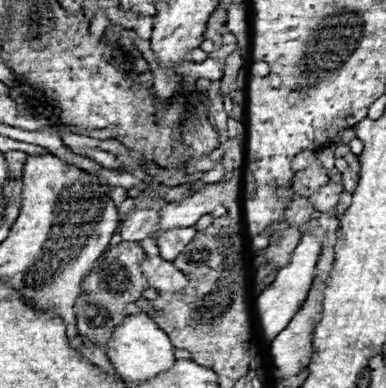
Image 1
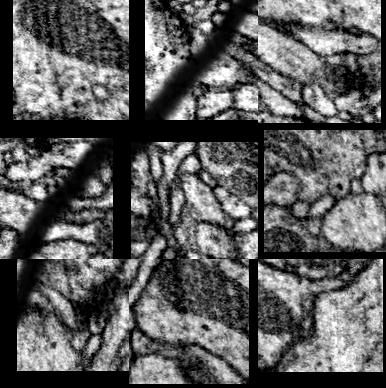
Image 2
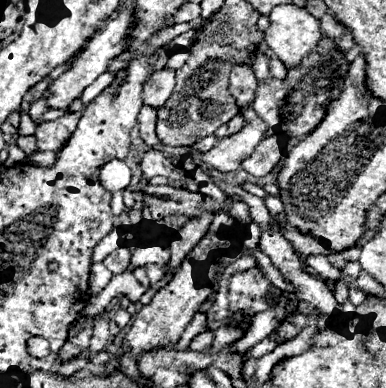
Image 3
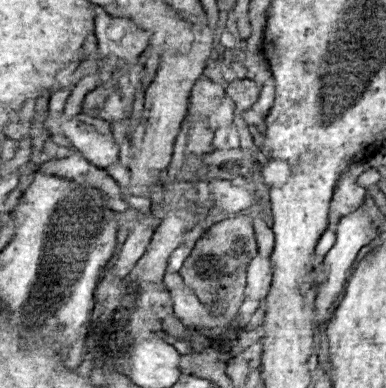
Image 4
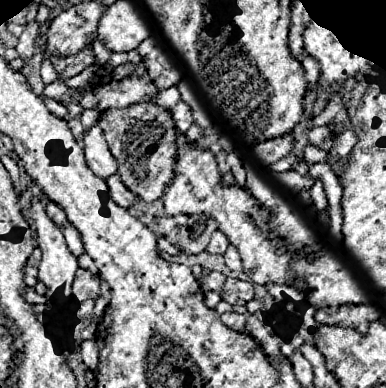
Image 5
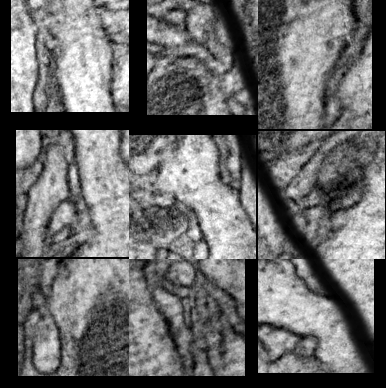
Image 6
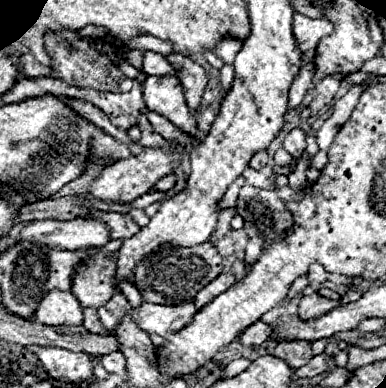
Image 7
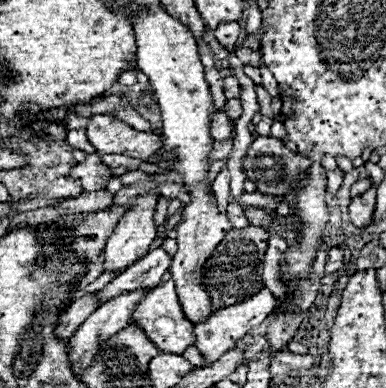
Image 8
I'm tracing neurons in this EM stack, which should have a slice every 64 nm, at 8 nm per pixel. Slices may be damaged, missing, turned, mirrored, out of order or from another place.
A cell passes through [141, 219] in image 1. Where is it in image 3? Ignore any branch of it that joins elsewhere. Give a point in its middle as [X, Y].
[268, 152]

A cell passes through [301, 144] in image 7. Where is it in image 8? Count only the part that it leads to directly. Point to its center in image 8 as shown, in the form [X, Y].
[232, 87]

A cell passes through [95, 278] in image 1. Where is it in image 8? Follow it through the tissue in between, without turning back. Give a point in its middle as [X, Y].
[120, 368]

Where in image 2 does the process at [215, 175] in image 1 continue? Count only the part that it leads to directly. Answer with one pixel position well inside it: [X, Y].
[178, 199]

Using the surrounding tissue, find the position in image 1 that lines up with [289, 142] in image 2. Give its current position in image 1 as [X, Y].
[228, 297]

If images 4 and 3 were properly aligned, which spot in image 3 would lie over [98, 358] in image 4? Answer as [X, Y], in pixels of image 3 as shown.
[341, 52]

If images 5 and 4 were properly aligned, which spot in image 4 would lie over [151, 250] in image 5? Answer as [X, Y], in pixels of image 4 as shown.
[281, 181]

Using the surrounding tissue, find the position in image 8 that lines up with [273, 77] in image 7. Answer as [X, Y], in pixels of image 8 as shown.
[179, 53]

